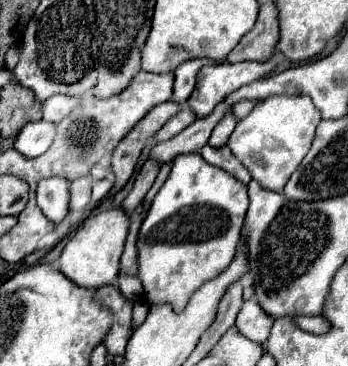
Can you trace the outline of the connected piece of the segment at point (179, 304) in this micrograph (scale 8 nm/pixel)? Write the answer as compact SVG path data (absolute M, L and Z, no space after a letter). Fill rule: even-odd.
M198 153L178 155L172 163L172 171L166 183L156 193L148 215L140 227L138 235L138 277L144 285L144 299L148 305L170 303L174 311L182 311L188 297L208 279L214 279L220 271L228 267L232 261L242 223L248 209L248 193L246 185L236 181L224 169L206 163Z

